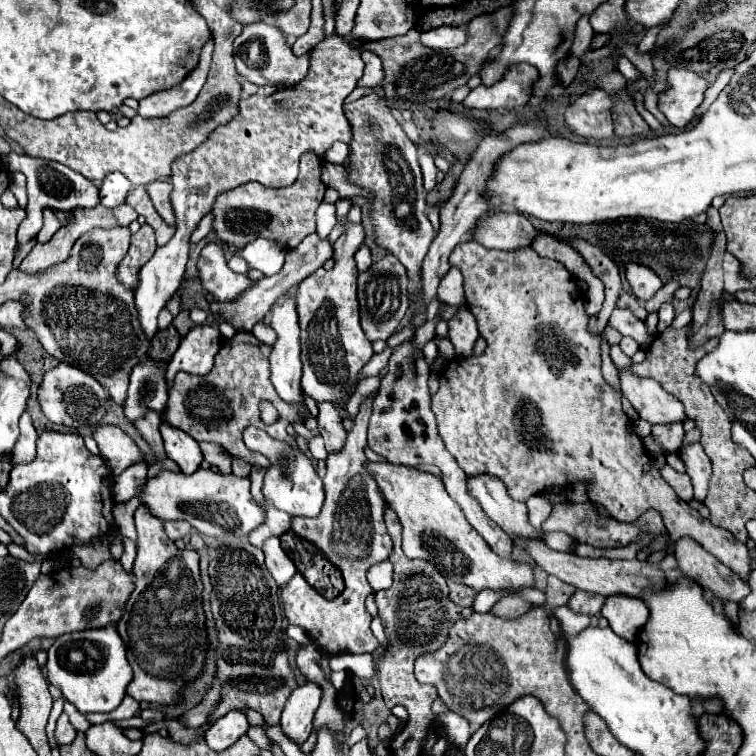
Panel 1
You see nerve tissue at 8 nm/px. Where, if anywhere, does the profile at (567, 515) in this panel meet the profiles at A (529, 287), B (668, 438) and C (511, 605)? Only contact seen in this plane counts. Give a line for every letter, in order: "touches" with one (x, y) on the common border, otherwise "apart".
A: touches (640, 516)
B: apart
C: apart

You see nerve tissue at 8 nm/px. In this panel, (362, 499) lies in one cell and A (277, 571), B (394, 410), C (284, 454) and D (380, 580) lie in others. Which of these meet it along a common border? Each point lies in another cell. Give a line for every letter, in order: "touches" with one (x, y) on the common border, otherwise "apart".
A: touches (288, 580)
B: touches (368, 422)
C: touches (322, 504)
D: touches (367, 573)

